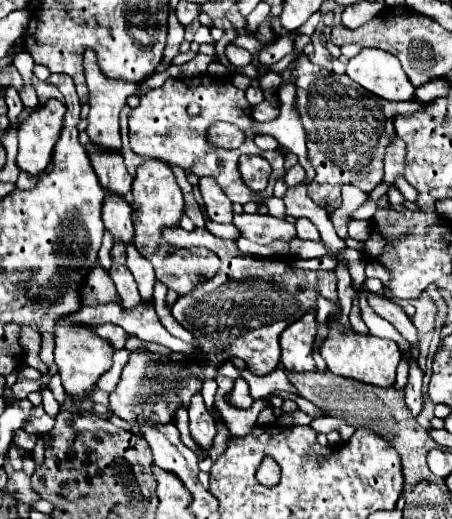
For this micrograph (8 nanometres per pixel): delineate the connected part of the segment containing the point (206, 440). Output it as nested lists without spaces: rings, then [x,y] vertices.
[[[196,393],[192,397],[192,405],[188,409],[188,415],[190,415],[190,435],[192,435],[194,443],[200,449],[210,451],[214,437],[216,437],[216,423],[214,423],[214,417],[204,407],[200,393]]]

